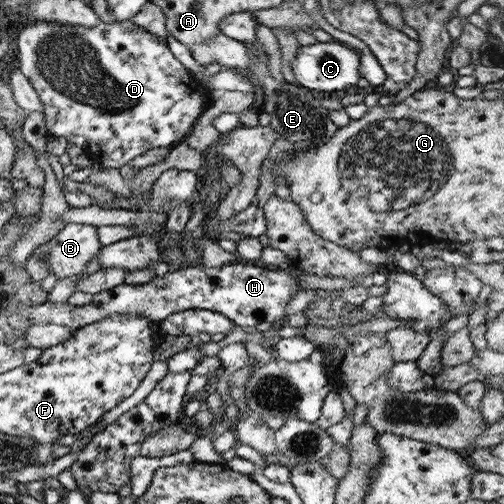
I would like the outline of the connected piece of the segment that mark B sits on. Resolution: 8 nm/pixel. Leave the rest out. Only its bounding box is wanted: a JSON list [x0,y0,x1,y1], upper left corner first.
[32,223,100,281]

